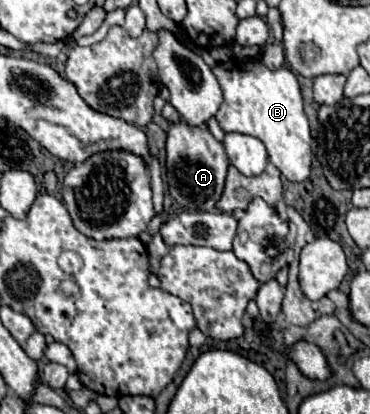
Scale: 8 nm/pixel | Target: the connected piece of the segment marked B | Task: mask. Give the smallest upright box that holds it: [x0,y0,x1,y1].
[212,59,312,181]

